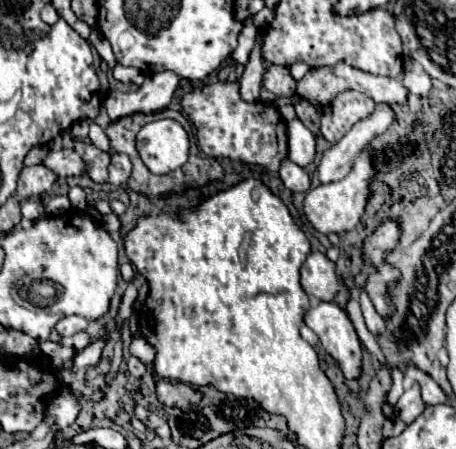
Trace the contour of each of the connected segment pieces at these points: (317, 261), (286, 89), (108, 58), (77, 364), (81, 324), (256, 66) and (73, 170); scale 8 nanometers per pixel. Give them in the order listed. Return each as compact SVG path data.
M318 251L306 257L300 269L300 281L302 289L318 301L332 301L342 289L342 281L336 273L336 263Z
M270 65L270 69L264 75L264 87L278 97L292 97L296 91L296 81L290 77L286 67Z
M92 27L92 35L90 35L90 43L98 49L98 55L108 63L110 69L116 67L116 57L112 55L112 49L110 49L110 43L96 31L96 27Z
M108 335L100 337L96 343L92 343L92 345L90 345L90 347L86 347L86 349L82 349L80 353L76 353L72 369L76 371L76 369L88 367L88 365L96 365L96 363L100 361L100 357L102 357L102 351L104 351L106 343L108 343Z
M70 315L70 317L64 317L56 323L56 331L62 335L62 337L68 337L68 335L74 335L78 331L84 331L88 327L88 321L80 315Z
M262 35L256 39L256 49L250 55L250 63L244 67L244 73L240 77L240 97L246 103L258 103L260 101L260 87L262 87L262 55L260 55L260 41Z
M60 149L50 151L48 157L42 161L46 167L50 167L58 177L70 177L70 175L86 175L88 163L74 151L74 149Z

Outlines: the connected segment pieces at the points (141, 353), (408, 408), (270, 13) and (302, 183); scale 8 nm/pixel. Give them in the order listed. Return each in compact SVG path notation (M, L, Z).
M132 337L128 351L130 351L130 355L138 357L144 365L150 365L154 359L154 347L150 343L146 343L146 339L142 339L142 337Z
M412 385L400 397L400 401L398 401L396 409L394 409L394 415L400 417L404 423L412 423L412 419L416 419L424 411L424 407L426 405L424 405L424 401L420 397L420 387Z
M264 7L252 19L258 28L264 28L274 19L274 9Z
M288 157L284 159L284 163L280 163L280 171L278 173L280 173L280 179L284 181L284 185L290 191L298 193L298 191L308 191L310 189L308 173L300 165L292 163Z

